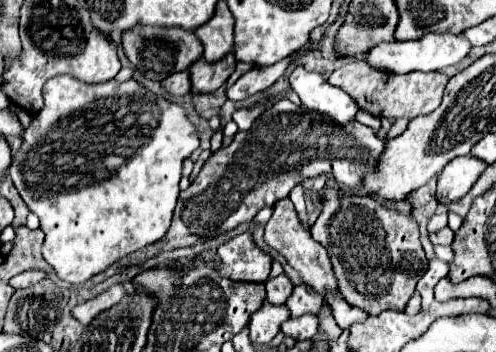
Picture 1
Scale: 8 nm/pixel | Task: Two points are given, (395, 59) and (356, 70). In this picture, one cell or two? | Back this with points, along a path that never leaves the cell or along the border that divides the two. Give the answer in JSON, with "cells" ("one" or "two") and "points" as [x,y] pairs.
{"cells":"two","points":[[364,59],[365,63],[368,63],[372,68],[392,74],[442,72]]}

